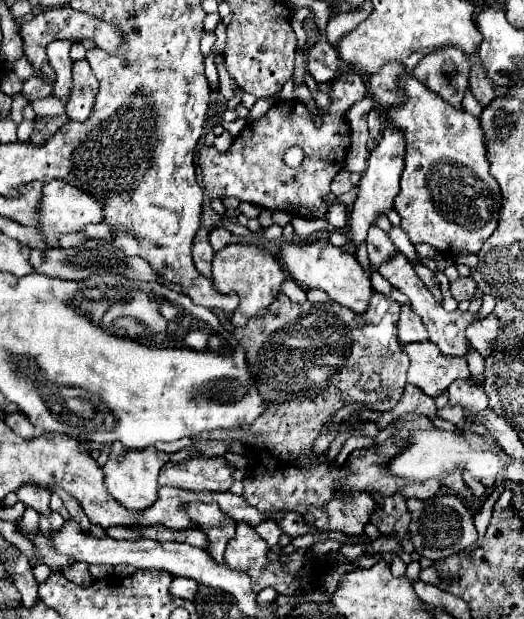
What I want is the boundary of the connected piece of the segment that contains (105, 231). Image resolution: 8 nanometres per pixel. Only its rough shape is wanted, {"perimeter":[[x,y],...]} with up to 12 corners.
{"perimeter":[[106,222],[84,226],[86,238],[110,238],[112,228]]}

